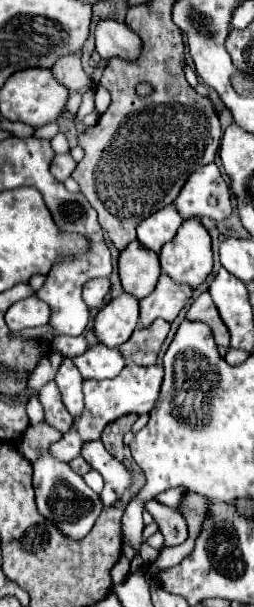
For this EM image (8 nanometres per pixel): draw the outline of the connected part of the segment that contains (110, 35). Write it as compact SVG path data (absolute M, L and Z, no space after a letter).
M100 19L96 23L96 51L104 59L112 57L124 57L124 59L136 59L138 51L142 49L138 35L126 27L126 23Z

